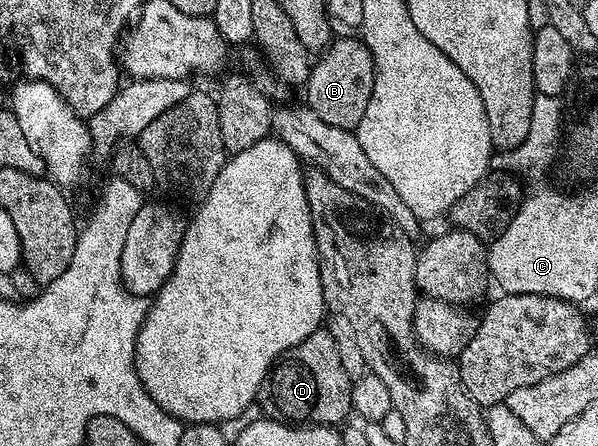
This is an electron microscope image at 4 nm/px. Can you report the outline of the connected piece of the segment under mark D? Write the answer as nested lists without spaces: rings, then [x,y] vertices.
[[[321,329],[310,333],[306,341],[294,345],[289,351],[285,351],[276,360],[273,368],[268,373],[266,380],[266,395],[272,402],[272,407],[281,420],[293,425],[307,425],[309,423],[326,423],[329,425],[340,425],[345,422],[344,418],[352,411],[352,386],[350,379],[343,368],[342,358],[339,357],[340,343],[327,329]]]

